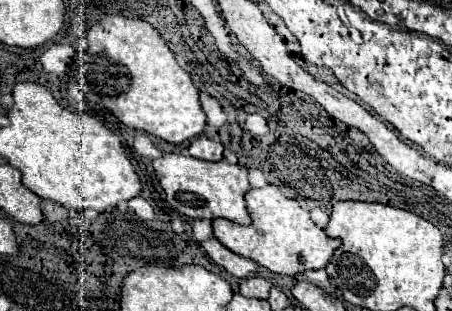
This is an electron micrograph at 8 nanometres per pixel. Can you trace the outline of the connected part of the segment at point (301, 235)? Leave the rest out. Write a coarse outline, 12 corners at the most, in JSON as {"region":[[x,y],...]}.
{"region":[[278,186],[250,188],[252,224],[212,220],[232,252],[276,274],[328,264],[342,244]]}

